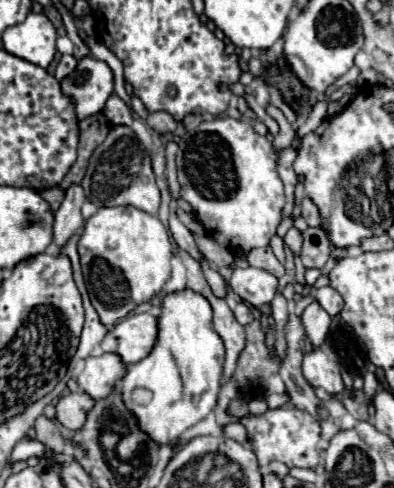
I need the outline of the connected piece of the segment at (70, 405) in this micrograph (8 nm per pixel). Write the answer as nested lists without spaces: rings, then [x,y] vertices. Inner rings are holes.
[[[76,391],[76,393],[68,393],[66,397],[62,397],[56,403],[56,419],[72,431],[78,431],[88,415],[88,409],[92,409],[94,401],[84,393],[84,391]]]

